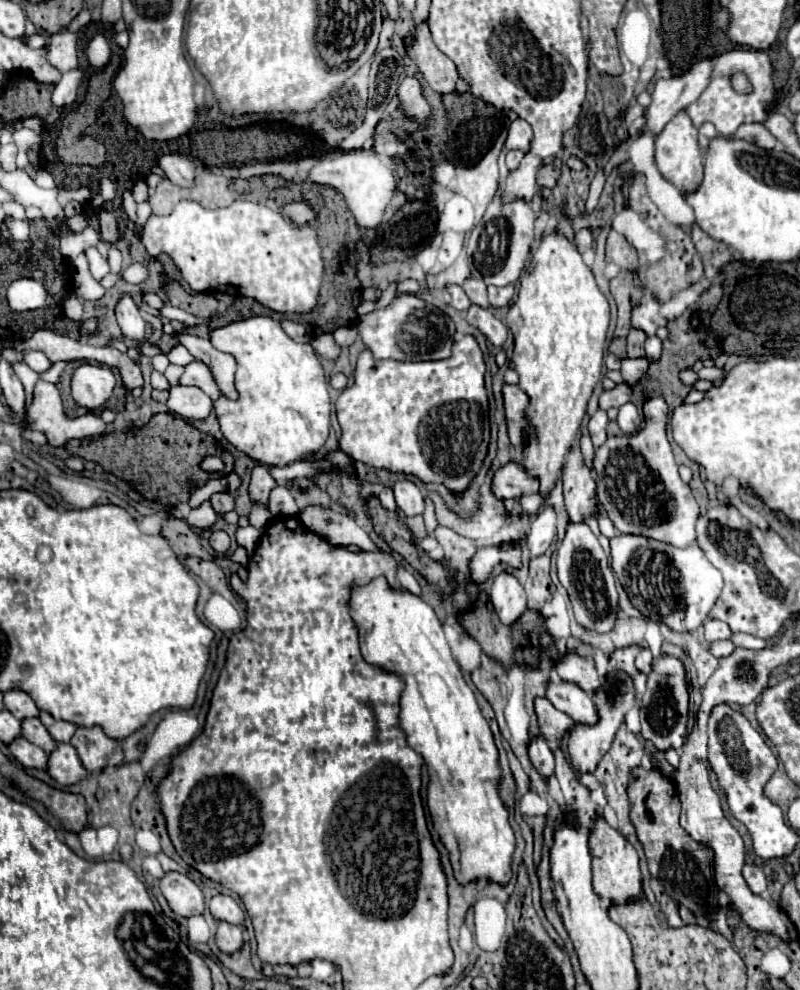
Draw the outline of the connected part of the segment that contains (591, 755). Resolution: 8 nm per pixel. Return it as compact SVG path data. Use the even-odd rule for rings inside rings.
M613 672L613 674L605 676L605 680L599 686L599 690L591 692L591 700L593 700L593 704L597 708L599 720L595 724L577 722L575 728L569 734L569 756L571 756L571 764L579 772L593 772L595 770L597 762L601 760L601 756L611 748L617 730L625 722L625 714L635 706L637 694L635 694L635 686L633 686L633 682L631 682L629 676L625 676L625 674L619 676L619 672Z

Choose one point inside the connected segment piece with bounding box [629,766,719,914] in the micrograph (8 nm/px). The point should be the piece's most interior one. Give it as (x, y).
(683, 866)

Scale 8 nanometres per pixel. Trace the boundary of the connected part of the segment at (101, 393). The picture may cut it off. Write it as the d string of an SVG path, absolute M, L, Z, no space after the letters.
M81 364L73 374L73 398L85 408L97 408L107 402L115 386L115 376L107 366Z

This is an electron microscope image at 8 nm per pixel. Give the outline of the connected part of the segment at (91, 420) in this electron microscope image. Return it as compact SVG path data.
M37 380L33 390L33 404L27 410L29 426L47 436L51 446L63 446L73 438L99 436L105 432L105 422L93 412L87 412L81 418L69 418L61 406L59 390L53 384Z

